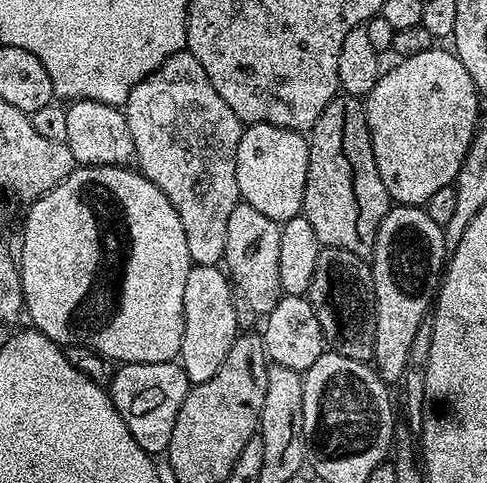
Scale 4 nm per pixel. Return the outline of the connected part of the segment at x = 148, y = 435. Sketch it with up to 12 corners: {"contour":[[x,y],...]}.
{"contour":[[175,361],[120,364],[117,415],[152,455],[166,454],[188,388]]}

